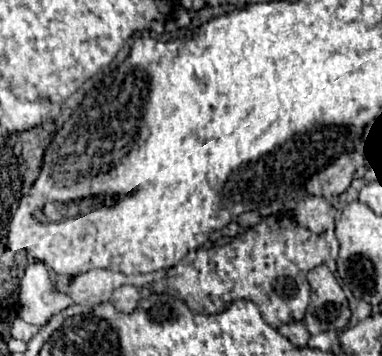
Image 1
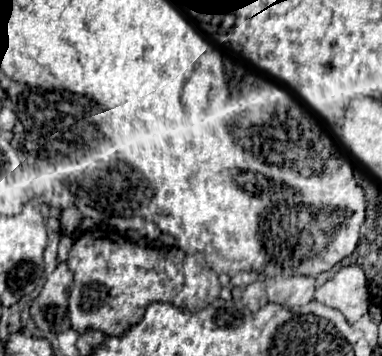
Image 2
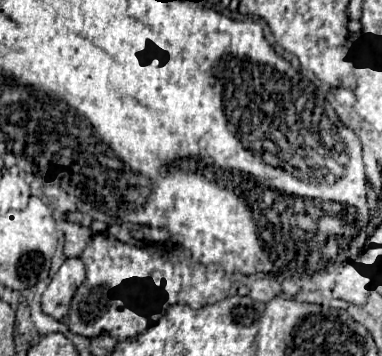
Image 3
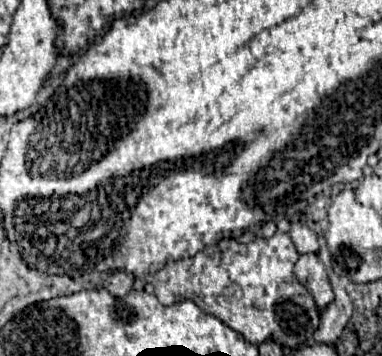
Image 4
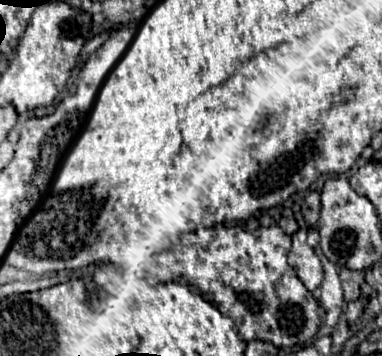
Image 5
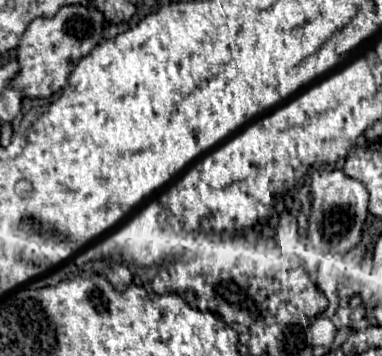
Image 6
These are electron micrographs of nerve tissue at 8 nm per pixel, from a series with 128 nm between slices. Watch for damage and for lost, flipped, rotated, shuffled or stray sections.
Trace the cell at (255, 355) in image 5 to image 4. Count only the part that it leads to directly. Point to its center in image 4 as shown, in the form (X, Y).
(271, 355)

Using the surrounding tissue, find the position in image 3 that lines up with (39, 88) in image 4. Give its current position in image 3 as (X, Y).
(342, 88)

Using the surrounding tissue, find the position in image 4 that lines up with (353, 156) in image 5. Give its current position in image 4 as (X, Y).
(359, 165)

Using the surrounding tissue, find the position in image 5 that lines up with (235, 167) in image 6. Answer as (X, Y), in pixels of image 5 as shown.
(237, 160)

